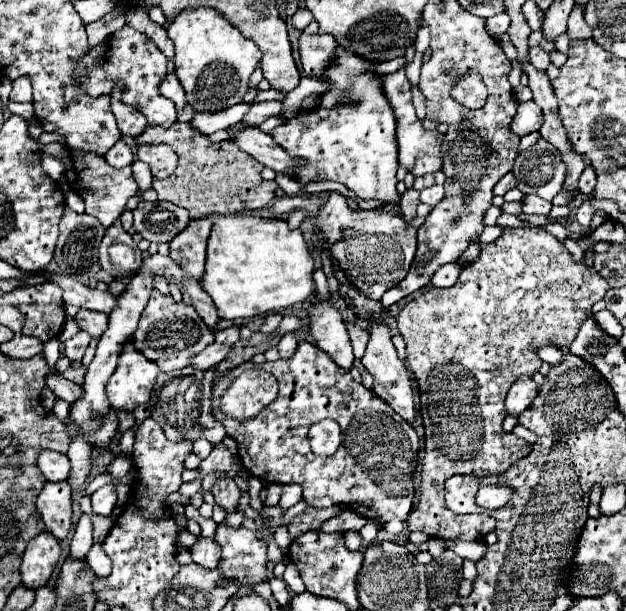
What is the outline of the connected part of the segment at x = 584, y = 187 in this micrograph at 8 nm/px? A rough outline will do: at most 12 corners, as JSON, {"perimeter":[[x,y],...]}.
{"perimeter":[[593,167],[583,171],[579,191],[589,197],[595,189]]}

